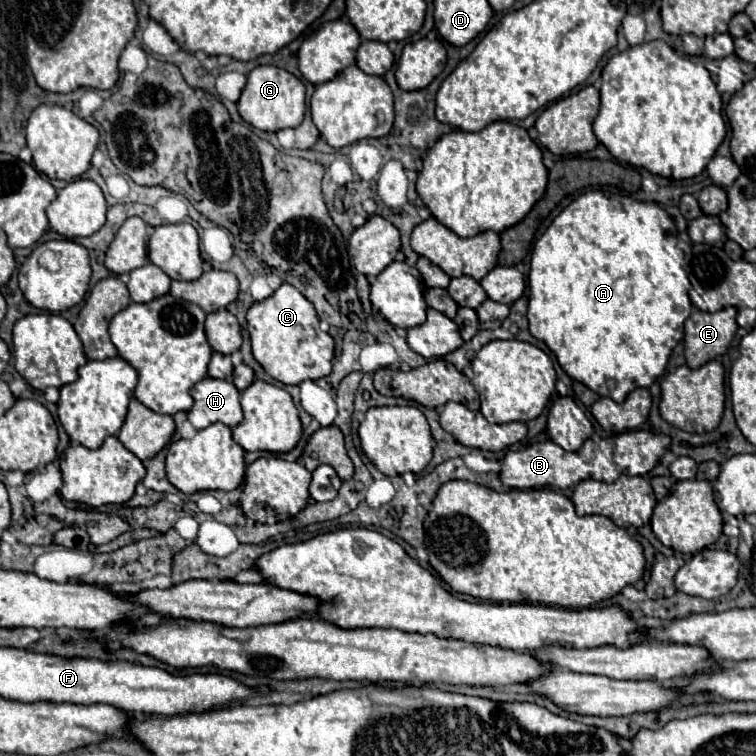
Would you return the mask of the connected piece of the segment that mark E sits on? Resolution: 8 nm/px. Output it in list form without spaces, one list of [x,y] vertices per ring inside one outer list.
[[[723,308],[715,314],[695,310],[685,322],[685,360],[689,368],[721,356],[737,332],[737,308]]]

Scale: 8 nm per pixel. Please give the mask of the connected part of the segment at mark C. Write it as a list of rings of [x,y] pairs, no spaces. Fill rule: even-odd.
[[[283,282],[269,298],[255,302],[247,312],[247,324],[253,356],[271,378],[283,384],[301,384],[303,380],[319,380],[331,372],[333,338],[319,330],[313,304],[291,284]]]

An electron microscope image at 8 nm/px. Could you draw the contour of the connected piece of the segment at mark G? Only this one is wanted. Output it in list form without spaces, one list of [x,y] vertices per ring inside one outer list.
[[[257,66],[247,74],[245,90],[237,102],[241,118],[267,132],[277,132],[281,128],[295,128],[305,116],[305,86],[299,78],[277,66]]]

